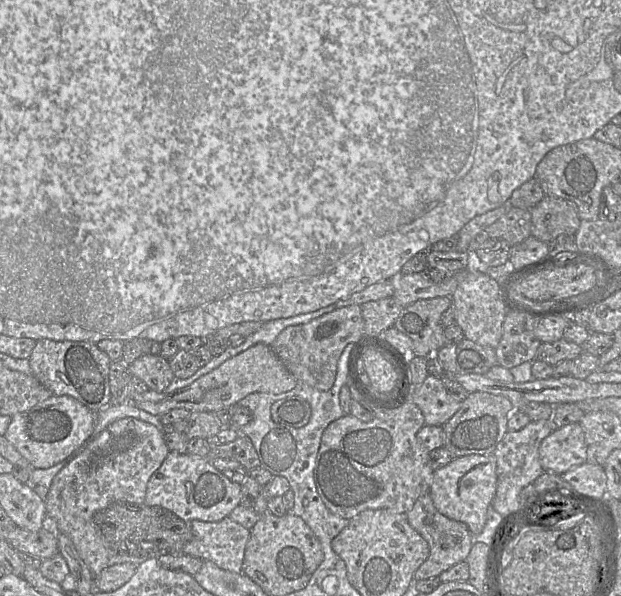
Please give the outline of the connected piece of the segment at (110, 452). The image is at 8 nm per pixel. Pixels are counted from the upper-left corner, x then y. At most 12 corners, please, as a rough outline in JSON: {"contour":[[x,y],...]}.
{"contour":[[133,417],[93,434],[54,477],[48,526],[96,579],[111,553],[93,514],[144,503],[169,449]]}

